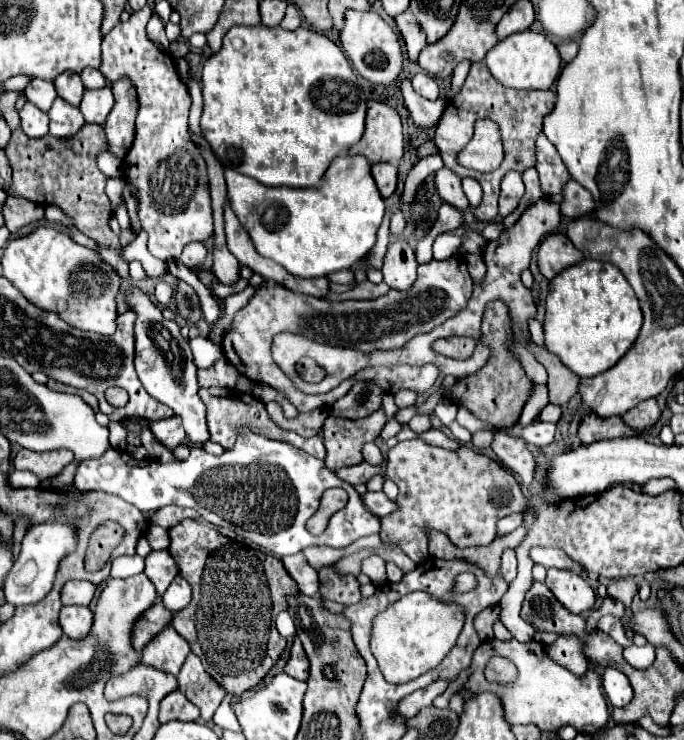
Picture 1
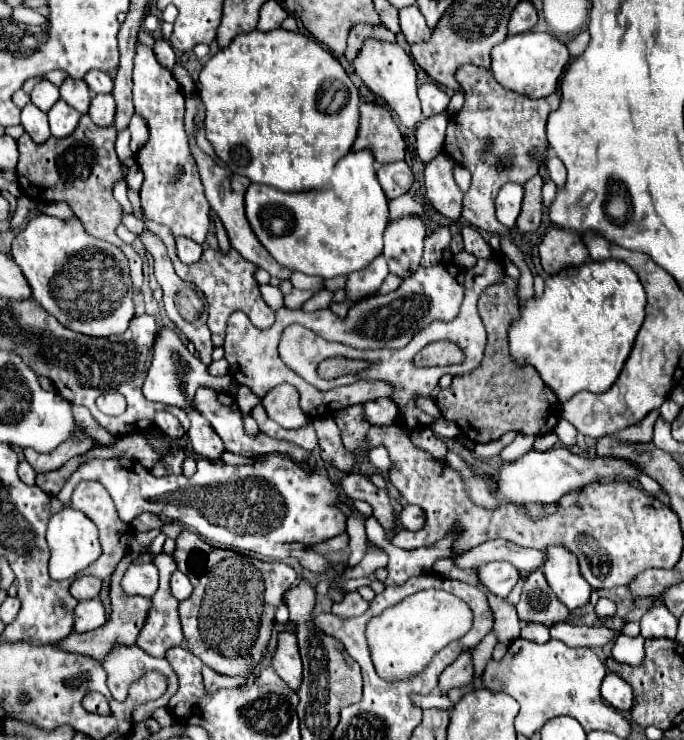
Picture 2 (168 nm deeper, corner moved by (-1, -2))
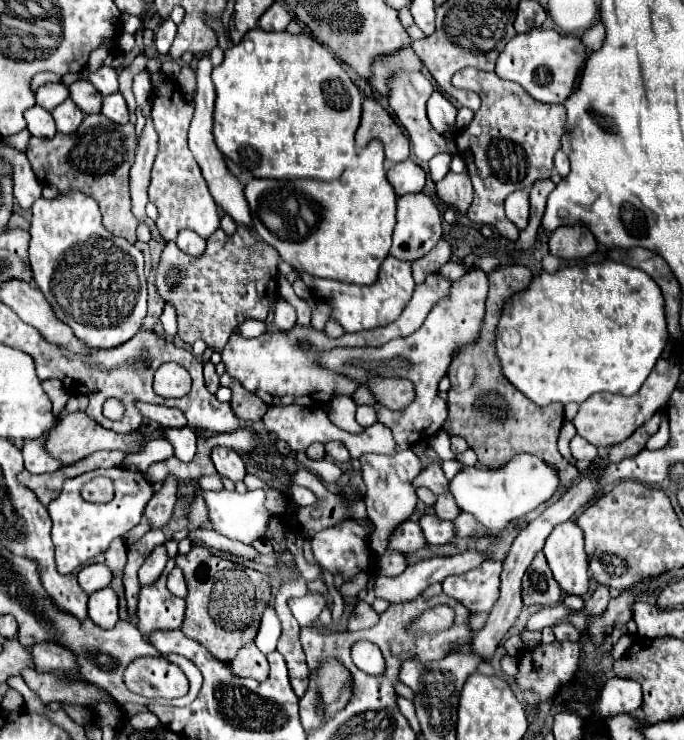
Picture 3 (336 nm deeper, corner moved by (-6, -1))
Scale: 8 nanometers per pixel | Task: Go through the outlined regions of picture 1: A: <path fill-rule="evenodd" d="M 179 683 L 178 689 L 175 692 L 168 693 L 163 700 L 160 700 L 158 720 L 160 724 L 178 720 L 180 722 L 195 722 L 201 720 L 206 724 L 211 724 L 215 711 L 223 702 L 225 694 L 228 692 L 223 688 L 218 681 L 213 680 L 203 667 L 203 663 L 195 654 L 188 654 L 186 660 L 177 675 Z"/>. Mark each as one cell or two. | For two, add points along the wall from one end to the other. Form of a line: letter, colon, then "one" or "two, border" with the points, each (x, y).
A: two, border (177, 689), (198, 709), (200, 719)

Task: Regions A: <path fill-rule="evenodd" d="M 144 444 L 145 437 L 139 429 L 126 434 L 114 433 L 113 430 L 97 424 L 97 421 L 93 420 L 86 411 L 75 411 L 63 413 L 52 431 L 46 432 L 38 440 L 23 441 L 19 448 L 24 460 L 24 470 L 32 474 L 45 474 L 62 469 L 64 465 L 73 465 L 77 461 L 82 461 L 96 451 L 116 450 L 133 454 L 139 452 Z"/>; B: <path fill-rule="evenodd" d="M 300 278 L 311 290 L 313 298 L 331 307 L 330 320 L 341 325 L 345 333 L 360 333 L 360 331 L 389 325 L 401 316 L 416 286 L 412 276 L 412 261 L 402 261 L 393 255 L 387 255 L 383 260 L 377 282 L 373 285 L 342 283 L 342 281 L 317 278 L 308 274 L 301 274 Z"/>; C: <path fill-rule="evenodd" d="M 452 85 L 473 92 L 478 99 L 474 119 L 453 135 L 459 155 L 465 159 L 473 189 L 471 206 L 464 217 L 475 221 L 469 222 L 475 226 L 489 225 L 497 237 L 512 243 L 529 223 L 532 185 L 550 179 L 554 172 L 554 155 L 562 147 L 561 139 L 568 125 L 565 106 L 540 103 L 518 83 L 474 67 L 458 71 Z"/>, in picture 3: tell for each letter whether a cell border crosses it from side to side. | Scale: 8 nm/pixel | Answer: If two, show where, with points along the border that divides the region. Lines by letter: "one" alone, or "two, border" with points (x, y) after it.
A: two, border (49, 433), (45, 442), (46, 450), (65, 464)
B: one
C: two, border (529, 190), (523, 188), (511, 192), (503, 204), (505, 216), (519, 230)

